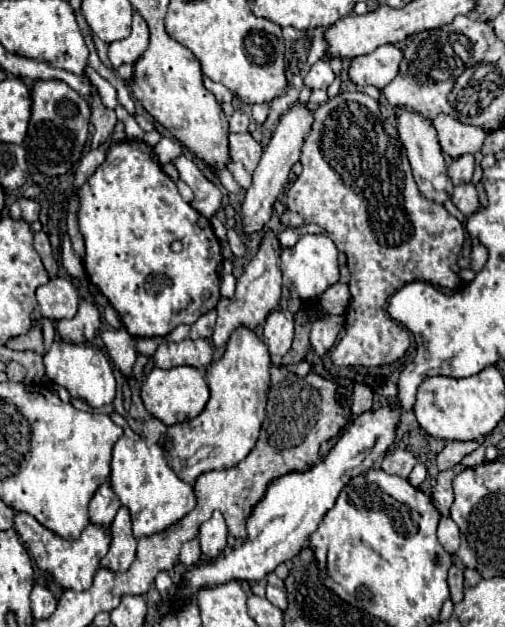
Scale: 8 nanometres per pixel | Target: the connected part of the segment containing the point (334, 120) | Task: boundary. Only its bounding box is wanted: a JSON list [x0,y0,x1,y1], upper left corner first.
[287,91,465,367]

